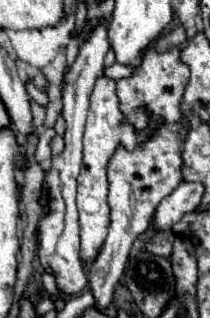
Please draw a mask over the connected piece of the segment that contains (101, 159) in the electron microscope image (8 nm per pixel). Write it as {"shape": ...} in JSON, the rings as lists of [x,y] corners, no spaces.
{"shape":[[[101,76],[95,82],[95,88],[89,96],[89,114],[83,134],[83,164],[81,174],[77,180],[77,208],[79,208],[79,224],[81,224],[81,258],[83,260],[95,260],[109,226],[109,206],[107,206],[107,160],[115,152],[115,148],[121,144],[125,148],[135,148],[147,132],[135,134],[129,124],[123,122],[123,116],[117,108],[117,94],[115,94],[115,82]]]}

